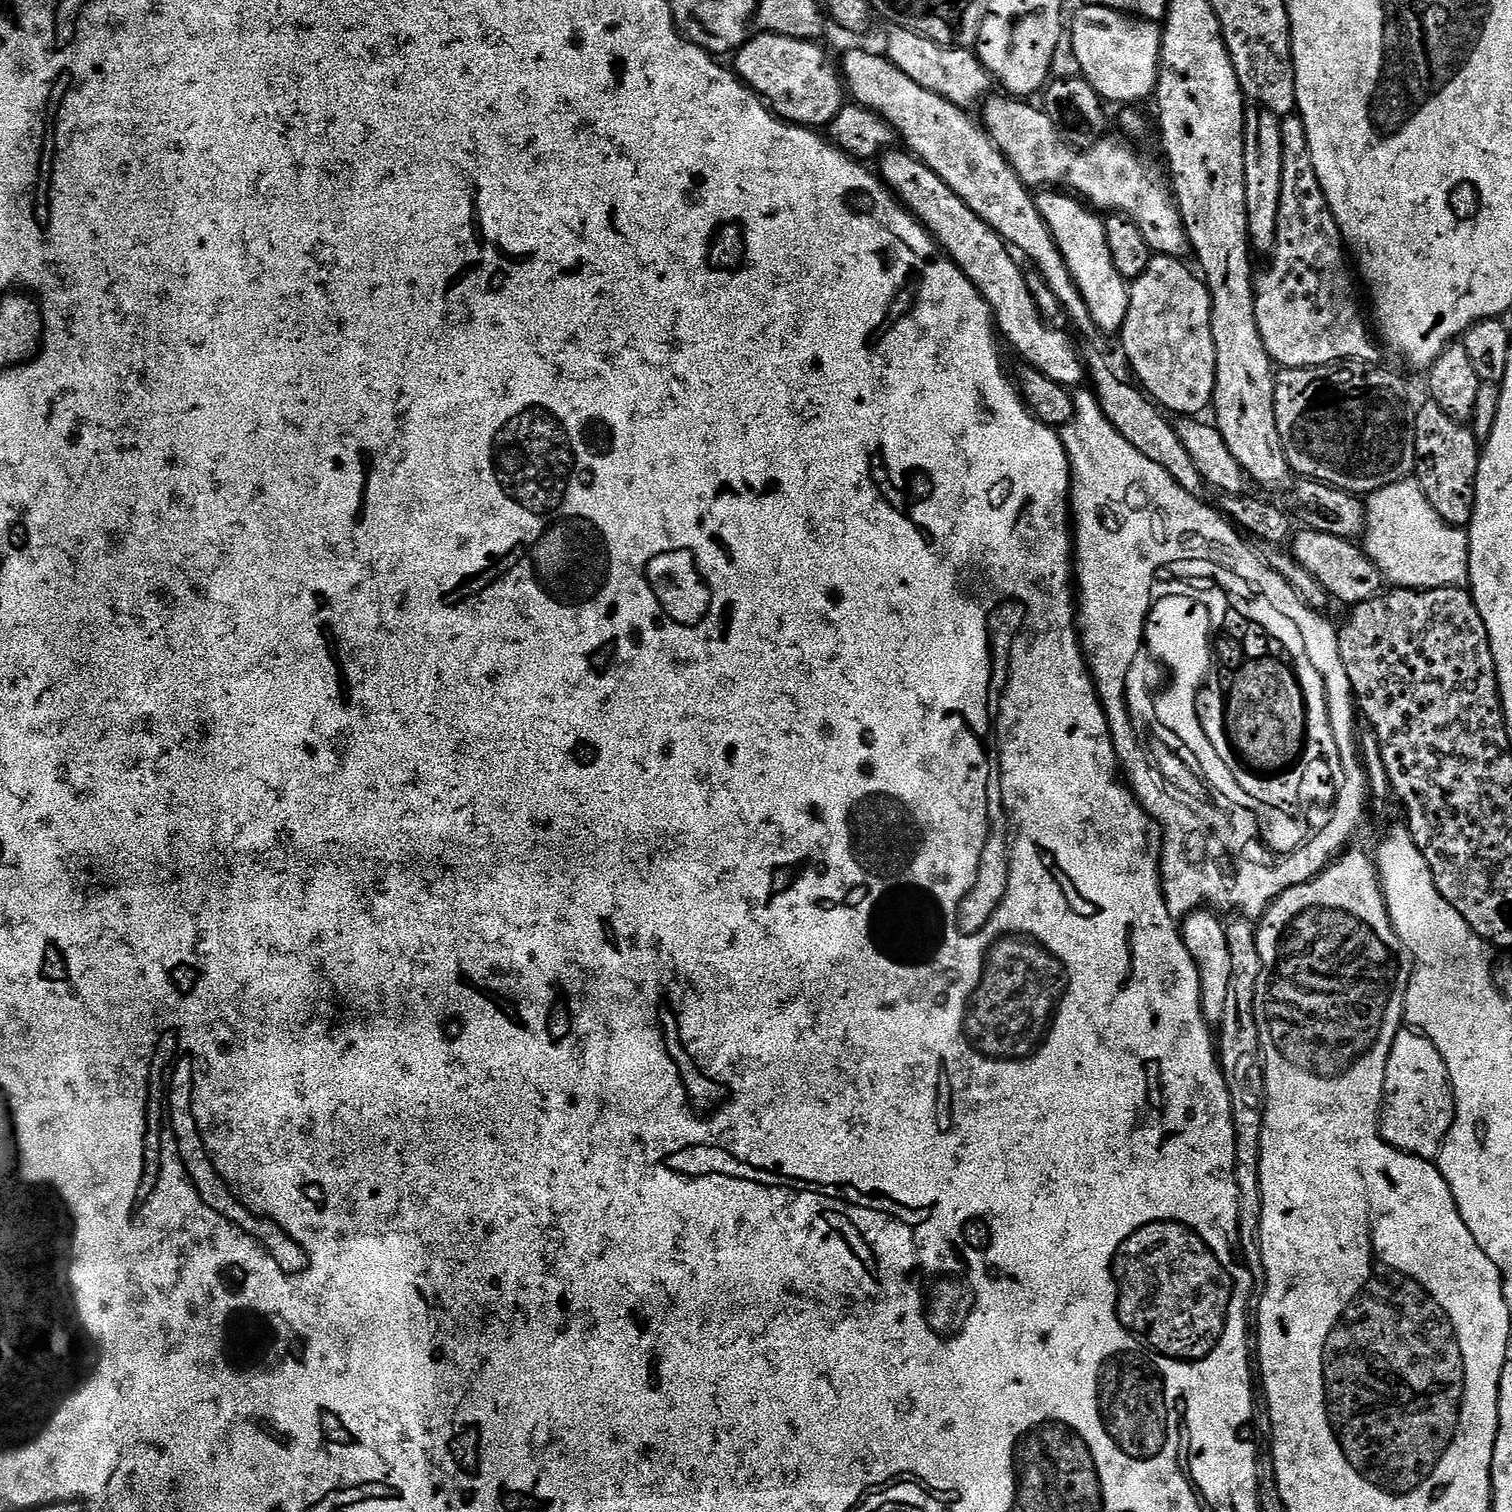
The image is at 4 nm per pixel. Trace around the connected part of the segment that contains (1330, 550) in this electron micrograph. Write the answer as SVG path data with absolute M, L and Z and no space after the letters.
M1307 526L1301 529L1301 532L1299 529L1291 537L1290 554L1301 566L1310 570L1314 578L1318 578L1318 582L1328 591L1333 601L1341 600L1345 606L1351 606L1380 595L1382 577L1378 566L1374 566L1374 562L1364 553L1359 543L1346 538L1338 538L1334 534L1319 532Z

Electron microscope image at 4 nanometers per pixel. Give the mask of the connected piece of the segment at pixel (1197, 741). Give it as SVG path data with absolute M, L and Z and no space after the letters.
M1173 599L1164 600L1162 606L1156 606L1151 624L1148 626L1148 636L1152 641L1152 647L1156 649L1156 654L1164 657L1164 660L1167 660L1172 668L1176 668L1179 677L1172 692L1168 692L1168 695L1160 700L1159 715L1156 720L1168 724L1168 728L1176 728L1176 732L1180 732L1179 743L1182 745L1183 751L1198 754L1198 766L1202 770L1203 780L1228 792L1228 796L1232 796L1232 800L1241 800L1240 804L1249 804L1251 808L1258 808L1256 800L1252 800L1248 796L1244 798L1244 792L1240 793L1239 788L1236 788L1236 780L1232 780L1232 776L1228 776L1228 768L1224 768L1224 764L1220 764L1220 756L1216 756L1217 741L1212 741L1208 737L1208 732L1204 729L1203 722L1200 721L1201 710L1192 708L1192 690L1194 682L1197 680L1197 672L1201 672L1206 666L1212 668L1214 664L1213 645L1204 638L1205 631L1209 626L1209 619L1200 610L1194 610L1190 606L1178 610L1178 605Z

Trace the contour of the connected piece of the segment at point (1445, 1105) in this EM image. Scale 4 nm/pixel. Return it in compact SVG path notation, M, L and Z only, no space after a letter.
M1402 1028L1395 1036L1387 1059L1384 1102L1381 1105L1380 1136L1401 1152L1435 1161L1456 1117L1456 1100L1445 1060L1432 1040L1412 1028Z

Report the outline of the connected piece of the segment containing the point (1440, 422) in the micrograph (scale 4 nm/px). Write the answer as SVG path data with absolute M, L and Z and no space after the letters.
M1425 402L1417 407L1414 412L1416 422L1416 471L1414 478L1422 486L1430 506L1438 510L1438 518L1455 528L1467 529L1472 523L1474 506L1476 505L1476 479L1478 478L1478 466L1480 465L1481 445L1471 427L1465 426L1461 421L1450 418L1442 406Z

